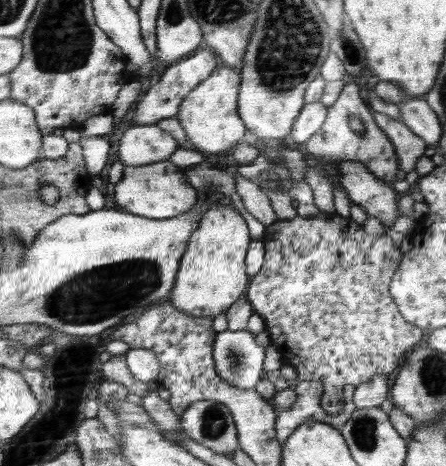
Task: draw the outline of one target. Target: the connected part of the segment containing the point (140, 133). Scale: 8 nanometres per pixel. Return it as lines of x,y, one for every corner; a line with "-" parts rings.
133,125
121,136
118,160
127,166
144,166
169,159
179,148
178,142
155,125

